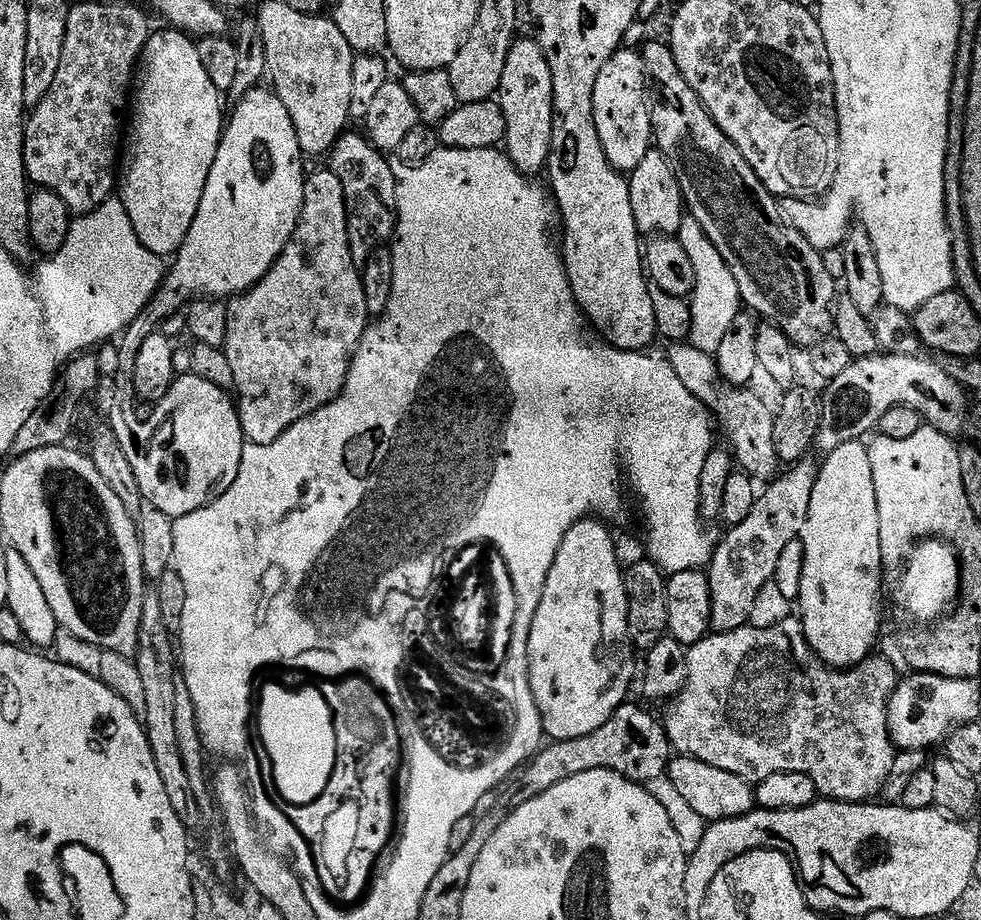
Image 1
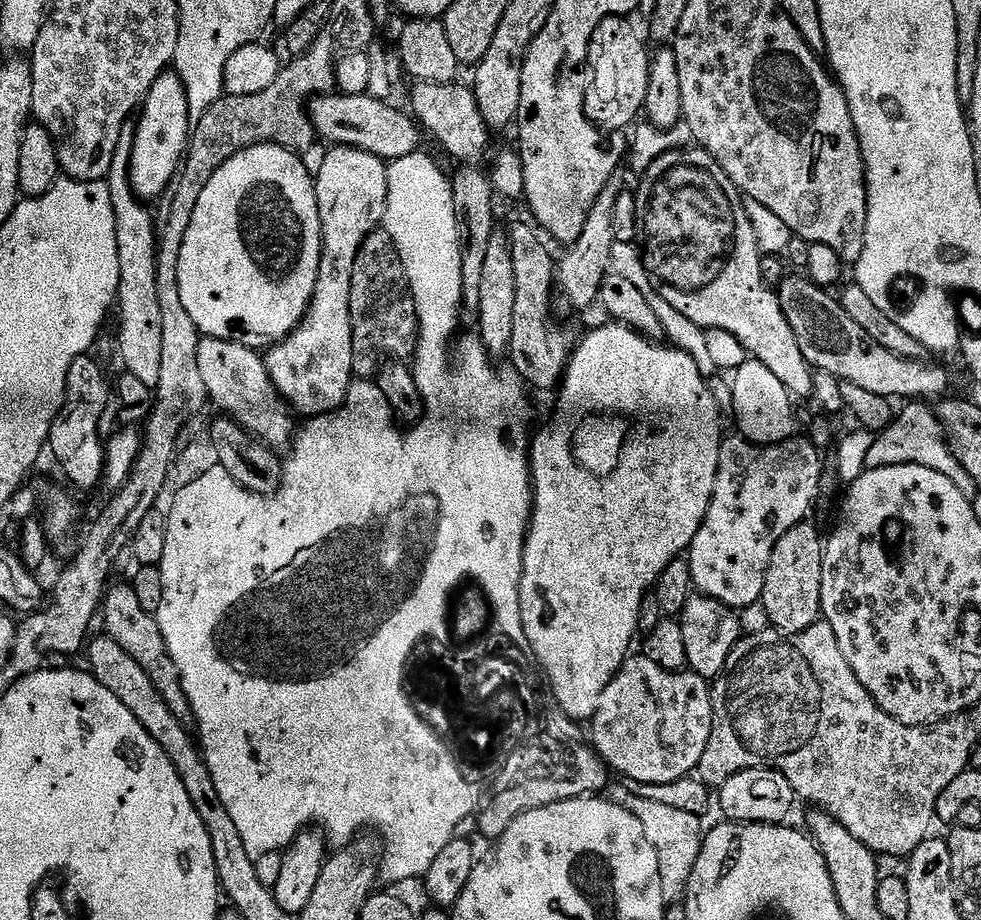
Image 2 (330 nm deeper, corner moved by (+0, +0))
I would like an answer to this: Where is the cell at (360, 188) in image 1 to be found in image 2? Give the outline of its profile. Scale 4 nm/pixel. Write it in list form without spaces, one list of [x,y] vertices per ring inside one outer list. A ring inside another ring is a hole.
[[[386,231],[372,232],[366,242],[362,242],[362,250],[358,250],[358,258],[354,261],[354,278],[350,281],[350,318],[354,342],[353,377],[371,381],[379,377],[380,369],[385,364],[408,362],[415,357],[416,341],[420,339],[420,320],[416,317],[416,303],[402,266],[402,258],[398,258],[398,250]]]

